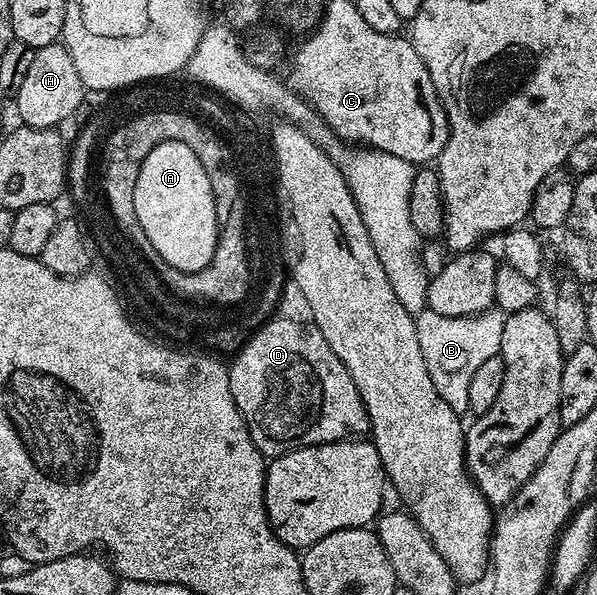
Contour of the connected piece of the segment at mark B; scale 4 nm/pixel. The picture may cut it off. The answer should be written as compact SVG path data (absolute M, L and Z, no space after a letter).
M426 308L415 315L416 335L418 344L422 344L426 372L430 372L434 388L438 388L438 396L450 404L455 414L464 416L469 413L470 380L474 372L485 360L490 360L490 356L500 353L505 317L504 311L499 308L483 310L474 316L442 316Z

